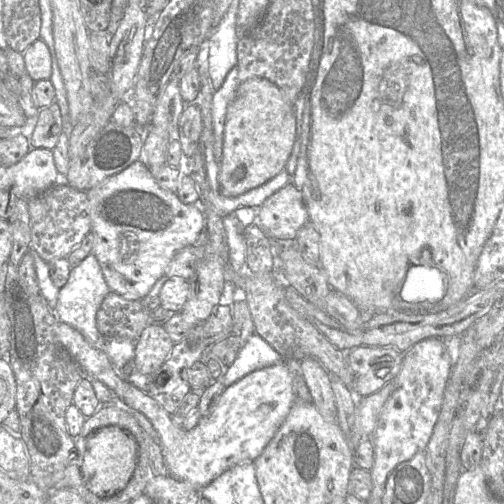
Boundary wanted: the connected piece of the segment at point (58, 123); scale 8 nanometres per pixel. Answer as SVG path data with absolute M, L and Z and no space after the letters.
M56 102L40 109L36 125L30 136L31 148L53 150L63 130L64 119Z

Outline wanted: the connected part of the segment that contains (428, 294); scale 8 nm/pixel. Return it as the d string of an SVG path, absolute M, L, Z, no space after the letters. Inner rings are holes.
M411 266L400 291L401 304L406 307L434 305L444 295L443 274L427 266Z

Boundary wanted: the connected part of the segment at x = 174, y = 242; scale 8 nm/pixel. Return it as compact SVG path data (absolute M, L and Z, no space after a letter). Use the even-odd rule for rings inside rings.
M141 158L120 173L106 179L101 184L86 191L90 204L91 232L94 235L92 253L98 260L104 279L109 289L127 300L142 300L151 290L156 281L165 274L165 270L175 254L182 248L193 245L199 241L205 231L206 215L203 208L198 204L185 204L181 202L176 193L162 189L152 175L145 158Z

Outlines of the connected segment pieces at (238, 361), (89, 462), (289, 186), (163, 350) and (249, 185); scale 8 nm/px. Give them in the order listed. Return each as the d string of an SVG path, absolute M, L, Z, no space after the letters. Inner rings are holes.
M253 334L248 338L244 346L240 349L234 362L229 366L226 373L223 375L223 384L225 387L228 387L255 370L272 366L285 360L288 359L282 358L278 352L261 336Z
M116 426L98 430L89 438L82 457L80 470L86 487L91 490L105 489L120 492L129 482L137 463L138 443L126 431Z
M290 180L271 195L257 211L257 223L271 240L293 240L300 228L309 222L309 214L301 191Z
M148 325L135 342L136 371L147 376L153 374L169 357L173 346L162 325Z
M260 77L242 82L228 105L225 118L220 193L224 197L236 197L280 173L292 151L295 134L294 107L277 85Z

